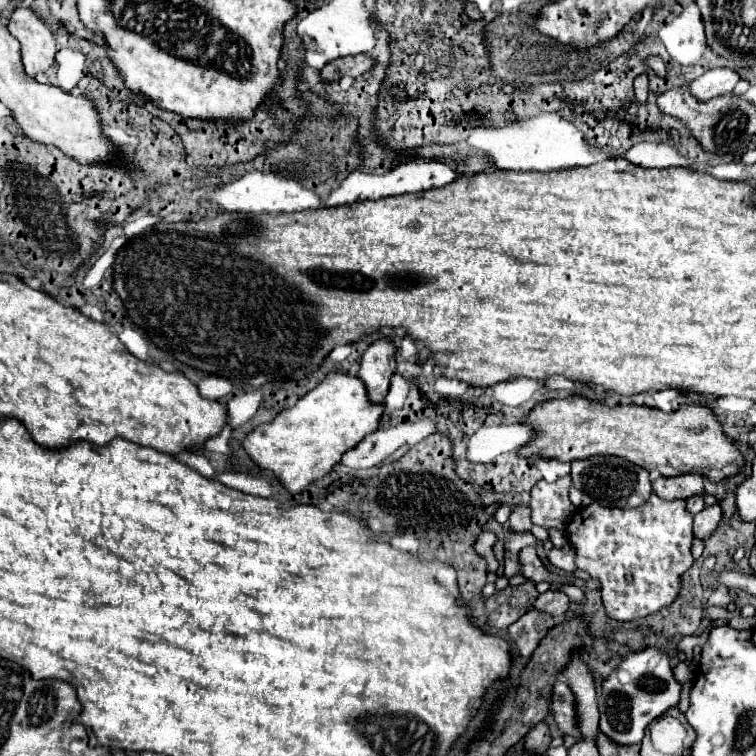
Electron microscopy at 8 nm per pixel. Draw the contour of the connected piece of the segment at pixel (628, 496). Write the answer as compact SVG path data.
M592 456L586 460L574 460L570 476L572 476L572 484L578 490L588 494L596 502L602 502L604 506L618 506L618 508L636 506L638 508L652 494L648 470L644 470L624 458L616 458L616 456Z

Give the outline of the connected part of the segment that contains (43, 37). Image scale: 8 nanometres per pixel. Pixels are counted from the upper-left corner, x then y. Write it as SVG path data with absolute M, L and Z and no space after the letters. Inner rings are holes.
M16 8L14 14L10 16L8 28L22 44L22 62L24 62L24 70L28 76L34 78L38 72L46 72L54 64L54 54L58 52L56 40L52 36L50 28L32 12L32 8Z

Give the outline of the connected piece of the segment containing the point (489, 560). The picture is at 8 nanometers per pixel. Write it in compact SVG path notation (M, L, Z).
M482 532L482 534L478 536L476 544L474 544L474 548L478 550L478 554L486 560L488 572L496 572L496 570L498 570L498 560L496 560L496 556L494 556L494 552L492 552L492 546L494 546L496 540L498 540L496 534L492 534L492 532Z

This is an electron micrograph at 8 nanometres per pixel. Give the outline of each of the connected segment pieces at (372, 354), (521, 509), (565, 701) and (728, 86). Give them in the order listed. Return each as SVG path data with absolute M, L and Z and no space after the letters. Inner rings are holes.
M376 340L372 346L368 346L368 350L360 360L358 376L364 380L364 386L372 404L380 404L388 394L388 384L396 370L394 354L396 354L396 348L392 342Z
M520 502L520 504L512 510L512 514L510 514L510 518L508 518L508 526L510 526L510 530L514 530L514 532L530 532L530 528L532 528L530 506L528 506L528 504L524 506L524 502Z
M556 680L554 684L554 692L552 692L552 704L550 704L554 722L558 726L558 730L562 734L570 734L574 738L578 738L578 730L576 730L576 714L574 714L574 694L570 692L570 688L562 682Z
M712 68L700 78L696 78L694 82L690 82L688 90L692 92L694 98L706 102L706 100L712 100L714 96L730 94L738 80L740 76L732 68Z

